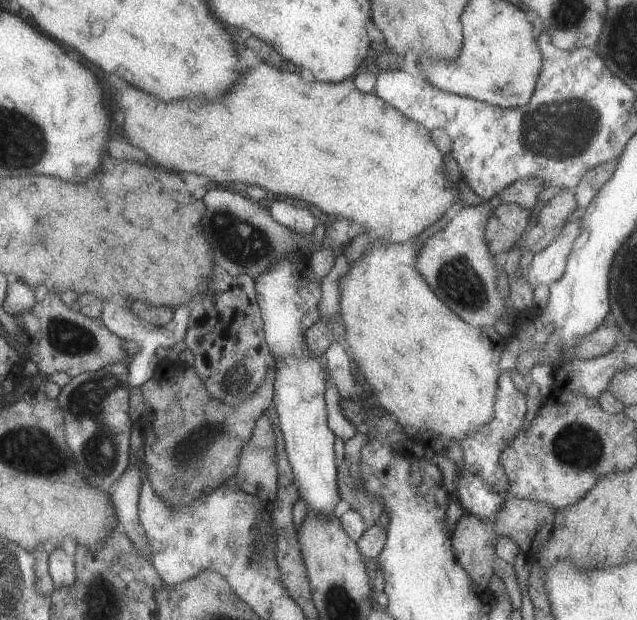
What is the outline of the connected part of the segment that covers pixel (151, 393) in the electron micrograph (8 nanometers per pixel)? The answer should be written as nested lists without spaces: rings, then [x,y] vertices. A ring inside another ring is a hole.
[[[270,356],[261,386],[257,386],[257,390],[241,404],[229,406],[207,394],[201,378],[197,376],[193,367],[181,360],[175,363],[165,359],[157,361],[151,378],[140,386],[144,413],[138,423],[143,433],[145,475],[153,492],[167,504],[171,512],[193,504],[199,496],[208,495],[234,478],[241,447],[249,442],[257,418],[271,406],[273,378],[275,359]]]

